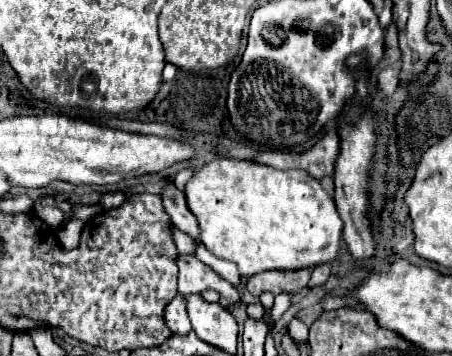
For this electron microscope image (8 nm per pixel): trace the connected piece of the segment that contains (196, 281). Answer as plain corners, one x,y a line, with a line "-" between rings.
177,255
175,259
179,267
179,293
201,293
205,289
215,289
221,293
221,305
235,305
239,301
237,289
219,277
211,267
201,263
193,255

